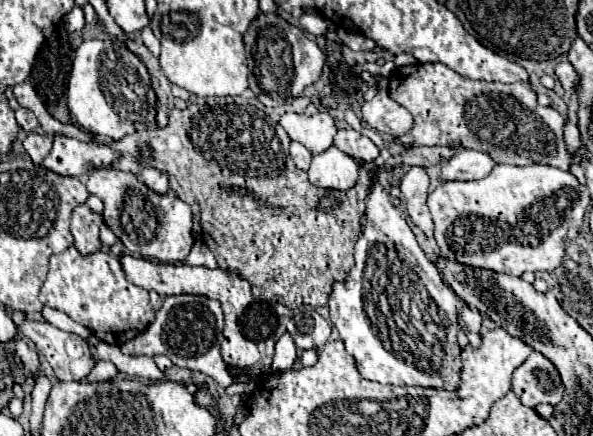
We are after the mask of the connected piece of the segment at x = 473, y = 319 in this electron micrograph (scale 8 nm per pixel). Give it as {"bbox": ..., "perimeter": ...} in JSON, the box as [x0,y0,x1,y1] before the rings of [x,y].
{"bbox":[460,308,482,332],"perimeter":[[[464,308],[461,310],[460,316],[471,332],[480,332],[482,317],[478,311],[474,311],[469,308]]]}

